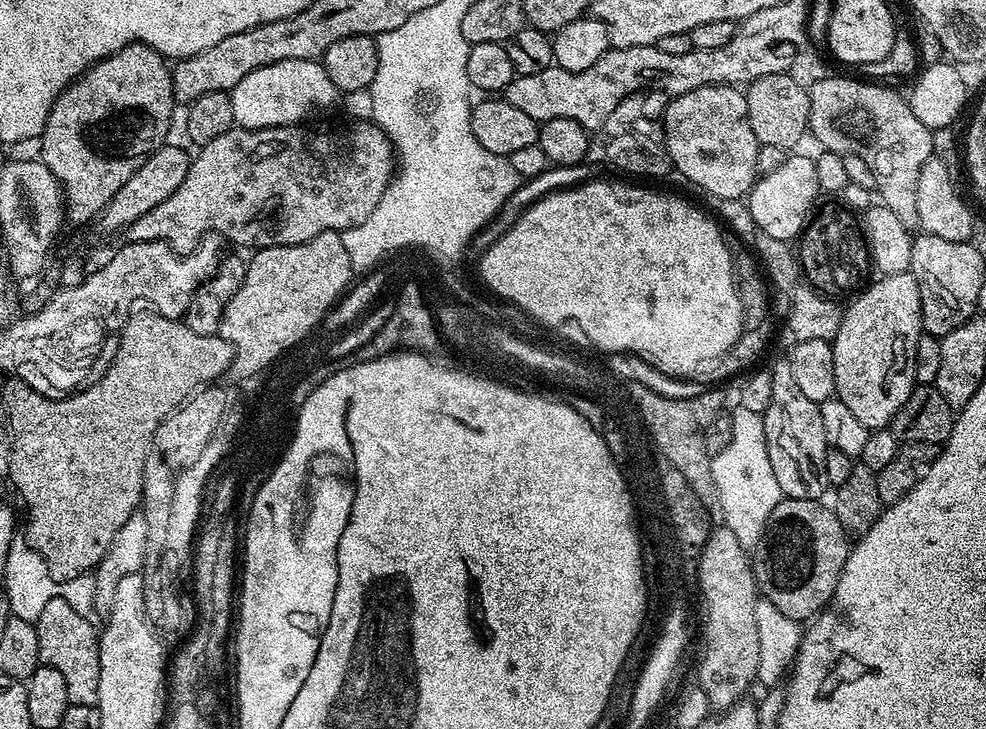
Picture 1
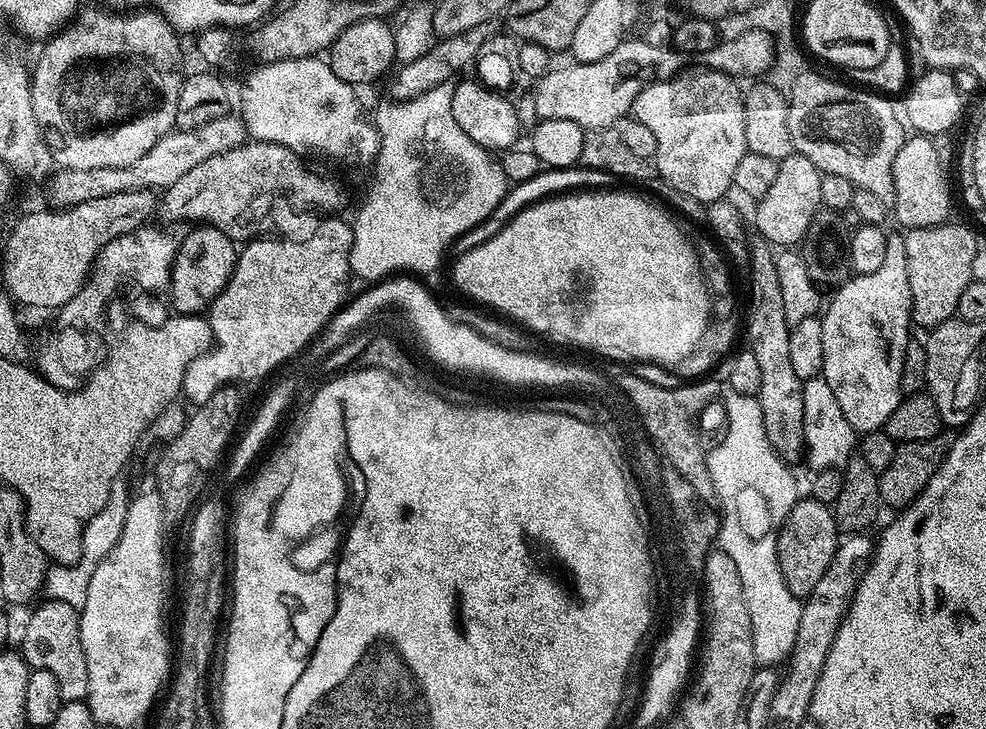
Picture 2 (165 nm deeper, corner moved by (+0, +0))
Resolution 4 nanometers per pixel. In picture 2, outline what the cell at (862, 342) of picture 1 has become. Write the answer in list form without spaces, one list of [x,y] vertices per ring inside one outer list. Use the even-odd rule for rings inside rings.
[[[889,235],[886,258],[882,266],[874,270],[874,274],[853,275],[851,279],[833,294],[829,304],[827,301],[819,317],[822,328],[822,375],[826,382],[830,382],[830,390],[834,390],[834,398],[838,398],[838,406],[842,406],[842,414],[846,414],[846,422],[850,422],[852,429],[857,434],[879,432],[902,399],[900,381],[906,376],[906,346],[910,343],[908,328],[913,327],[910,274],[906,270],[903,235]]]

